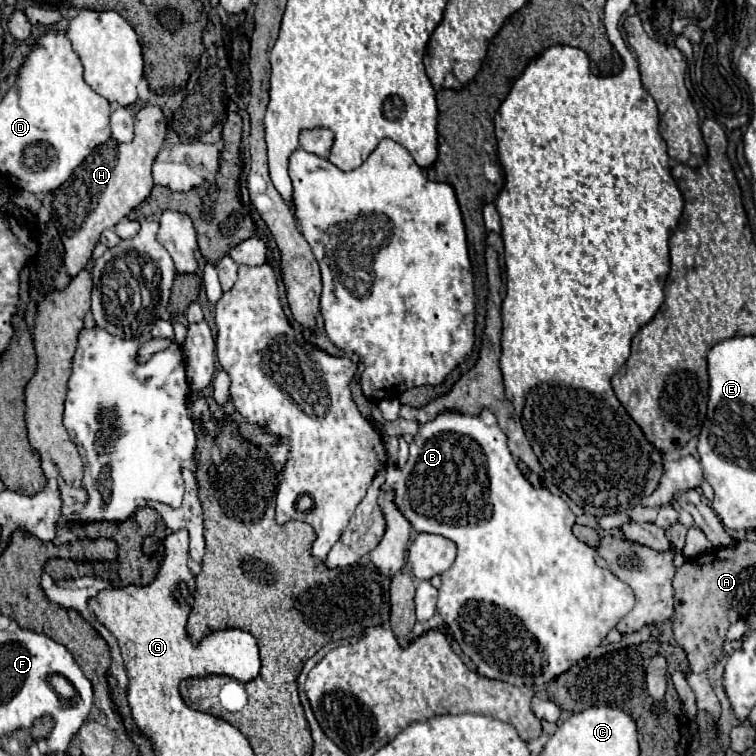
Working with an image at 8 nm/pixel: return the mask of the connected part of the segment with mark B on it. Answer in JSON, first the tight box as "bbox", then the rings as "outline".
{"bbox":[381,409,635,687],"outline":[[[483,409],[483,411],[479,411],[477,415],[465,415],[465,413],[459,413],[459,411],[441,411],[433,421],[427,421],[427,423],[423,423],[421,427],[419,427],[419,433],[413,437],[413,441],[409,443],[409,459],[407,459],[407,463],[403,465],[403,467],[397,467],[397,465],[389,465],[387,467],[387,477],[385,477],[385,483],[381,485],[381,491],[387,491],[387,489],[393,489],[395,491],[395,505],[399,507],[399,511],[401,511],[401,515],[411,523],[411,527],[419,533],[419,531],[425,531],[425,533],[435,533],[435,535],[441,535],[441,537],[447,537],[447,539],[451,539],[455,545],[457,545],[457,559],[455,559],[455,563],[453,563],[453,567],[451,569],[447,569],[443,575],[441,575],[441,587],[439,587],[439,599],[437,599],[437,613],[441,615],[441,619],[443,619],[443,623],[453,631],[453,637],[455,637],[455,641],[459,643],[459,647],[461,647],[461,651],[467,655],[467,657],[471,657],[471,661],[479,667],[479,675],[483,675],[483,677],[489,677],[489,679],[501,679],[501,681],[505,681],[505,683],[511,683],[511,685],[529,685],[529,687],[541,687],[543,683],[549,683],[551,679],[555,679],[555,677],[559,677],[561,673],[565,673],[569,667],[573,667],[577,661],[581,661],[581,659],[585,659],[595,647],[599,647],[599,643],[605,639],[605,635],[619,623],[619,619],[623,619],[629,611],[631,611],[631,607],[635,605],[635,597],[633,597],[633,591],[631,591],[631,587],[627,585],[627,583],[623,583],[621,579],[617,579],[615,575],[611,575],[609,573],[609,569],[603,569],[603,567],[599,567],[597,563],[595,563],[595,549],[591,549],[589,545],[585,545],[583,541],[579,541],[573,533],[571,533],[571,527],[573,527],[573,523],[575,523],[575,515],[571,513],[571,509],[569,509],[569,505],[561,499],[561,497],[557,497],[557,495],[553,495],[549,489],[533,489],[531,487],[531,483],[521,475],[521,471],[517,469],[517,463],[513,461],[513,455],[511,455],[511,451],[509,451],[509,447],[507,447],[507,437],[505,437],[505,433],[499,429],[499,425],[497,425],[497,419],[495,419],[495,415],[489,411],[489,409]]]}

